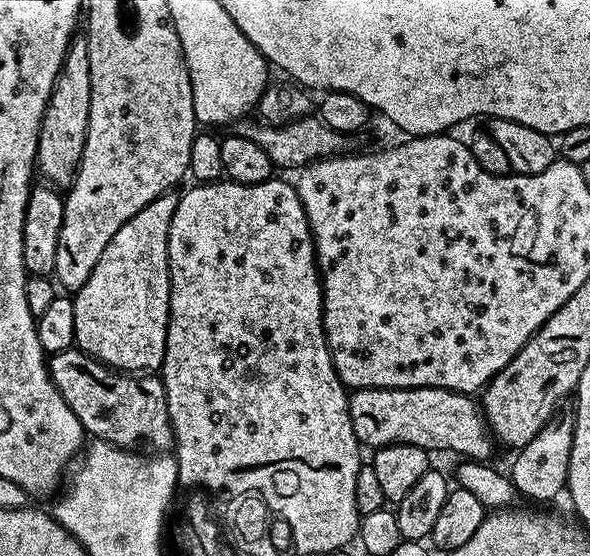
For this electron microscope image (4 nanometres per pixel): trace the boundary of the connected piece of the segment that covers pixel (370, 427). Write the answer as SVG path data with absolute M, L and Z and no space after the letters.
M402 388L402 389L355 389L349 394L352 431L363 445L371 450L383 445L415 445L427 451L447 449L459 453L459 458L471 461L489 462L492 437L486 427L481 406L469 394L452 392L446 388Z

